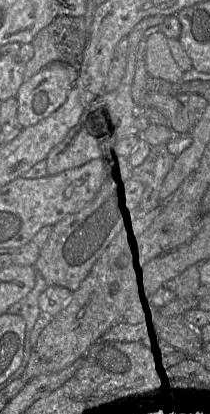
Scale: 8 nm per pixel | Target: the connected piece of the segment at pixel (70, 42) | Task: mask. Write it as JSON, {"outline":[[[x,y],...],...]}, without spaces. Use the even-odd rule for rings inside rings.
{"outline":[[[85,16],[56,17],[32,40],[34,55],[25,64],[24,79],[29,79],[54,61],[67,62],[79,71],[88,40]]]}

